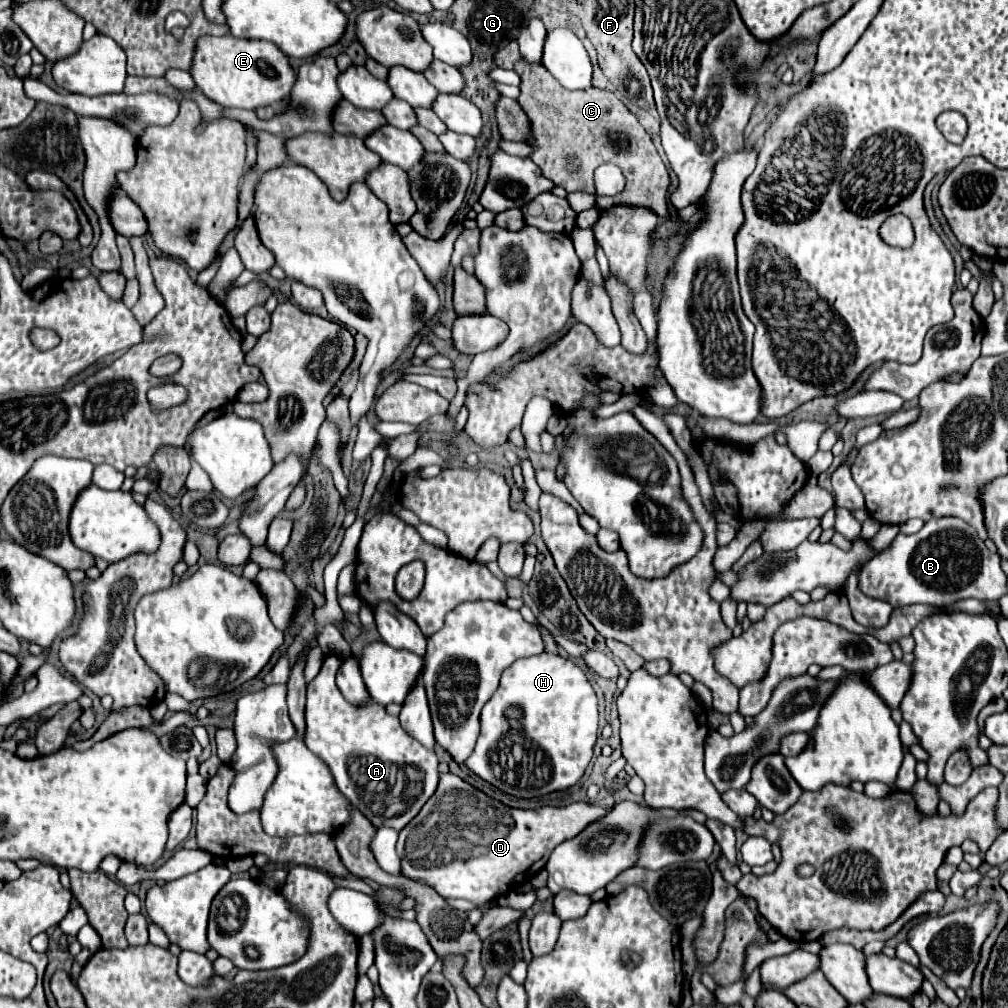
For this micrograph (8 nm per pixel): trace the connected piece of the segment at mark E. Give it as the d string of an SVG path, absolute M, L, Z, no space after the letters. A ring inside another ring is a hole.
M231 35L199 37L199 41L195 41L195 53L189 73L195 81L195 87L211 101L223 107L251 111L263 105L275 105L283 101L283 97L291 93L297 77L279 47L271 45L269 41L239 39Z

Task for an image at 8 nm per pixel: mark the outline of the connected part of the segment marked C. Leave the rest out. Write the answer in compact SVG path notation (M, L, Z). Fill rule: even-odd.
M517 41L507 43L503 49L499 49L493 55L493 61L497 67L503 69L513 69L519 77L521 77L521 93L517 97L517 103L521 105L521 109L527 113L529 121L531 121L531 137L527 139L527 143L531 145L531 155L529 159L543 171L543 175L547 179L551 179L555 185L565 187L565 191L587 191L589 195L595 197L595 205L597 209L605 209L611 205L619 205L619 203L631 203L631 205L643 205L649 207L657 217L667 217L667 185L669 185L669 177L667 177L667 167L663 165L661 157L657 155L657 149L653 145L653 141L649 139L649 135L645 133L645 129L641 127L641 123L637 121L637 117L611 93L611 91L603 91L597 87L591 89L579 89L579 91L569 91L563 89L555 77L551 77L551 73L547 73L547 69L543 69L541 63L527 63L521 53L519 53L519 45ZM567 155L575 155L581 161L581 171L577 173L569 173L563 169L563 159ZM603 163L615 163L619 165L619 169L625 175L625 189L613 197L599 197L595 193L595 185L593 185L593 171L603 165Z

